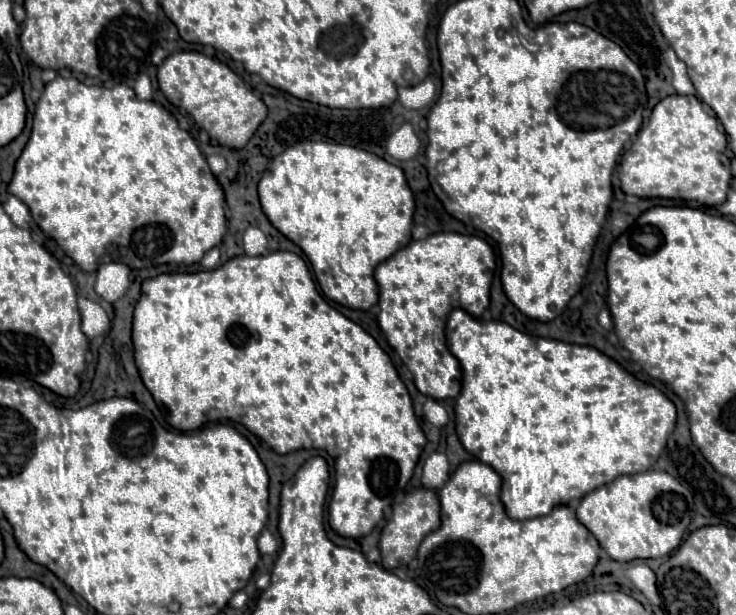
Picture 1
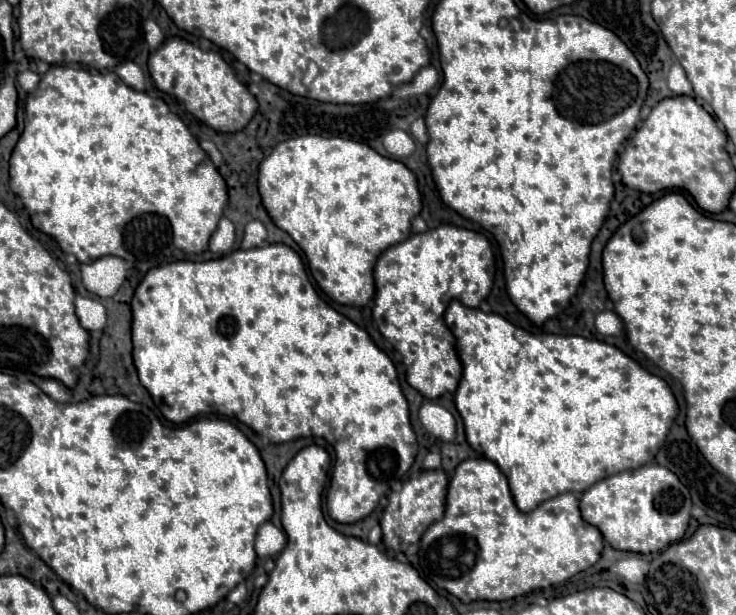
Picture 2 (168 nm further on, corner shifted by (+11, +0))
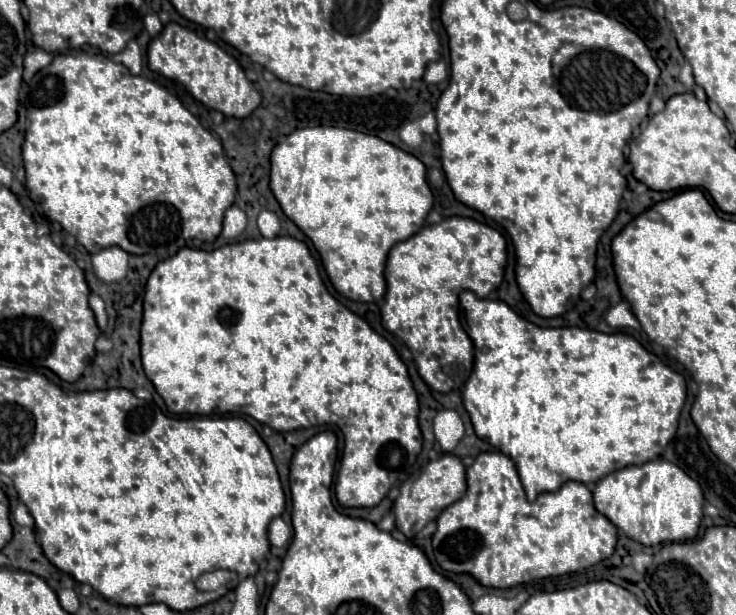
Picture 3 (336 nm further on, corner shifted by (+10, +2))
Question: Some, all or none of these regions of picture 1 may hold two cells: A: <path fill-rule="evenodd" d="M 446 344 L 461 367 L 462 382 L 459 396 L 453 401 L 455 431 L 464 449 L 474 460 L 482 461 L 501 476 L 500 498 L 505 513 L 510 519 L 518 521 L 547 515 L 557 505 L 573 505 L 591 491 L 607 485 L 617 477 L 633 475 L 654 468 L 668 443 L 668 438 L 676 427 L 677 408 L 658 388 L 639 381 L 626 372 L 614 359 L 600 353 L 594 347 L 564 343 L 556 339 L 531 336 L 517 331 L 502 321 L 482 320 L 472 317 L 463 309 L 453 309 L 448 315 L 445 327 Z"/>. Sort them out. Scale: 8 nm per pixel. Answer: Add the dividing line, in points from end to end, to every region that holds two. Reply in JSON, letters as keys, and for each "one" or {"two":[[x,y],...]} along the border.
{"A":"one"}

